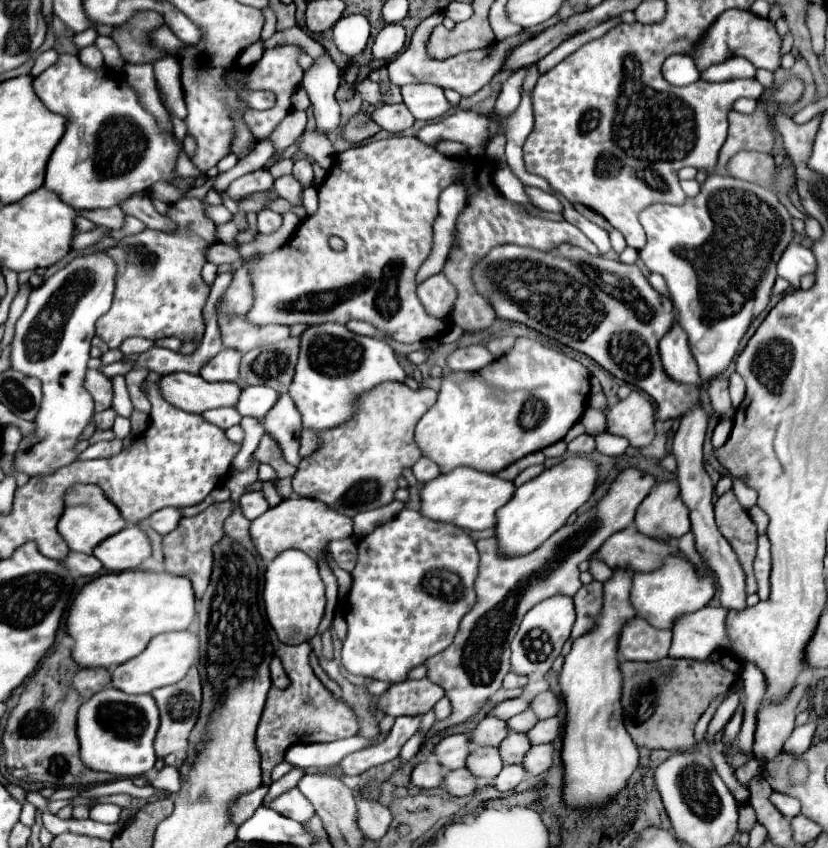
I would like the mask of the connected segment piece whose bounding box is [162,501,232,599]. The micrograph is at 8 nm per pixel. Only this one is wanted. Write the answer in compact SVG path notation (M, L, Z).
M232 501L214 503L196 517L184 517L180 521L180 527L176 527L176 531L164 537L164 543L162 543L164 545L164 569L168 573L188 577L194 585L196 599L200 599L200 595L208 587L208 575L212 573L212 545L222 539L224 535L222 527L230 513L232 513Z

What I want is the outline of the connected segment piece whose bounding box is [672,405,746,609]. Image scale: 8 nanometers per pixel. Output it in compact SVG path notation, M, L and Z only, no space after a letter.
M698 405L694 411L684 415L680 419L680 429L676 431L672 455L678 461L678 485L680 485L680 497L684 499L684 505L690 509L690 521L692 521L692 533L696 541L696 551L706 561L706 565L714 572L720 591L720 605L726 609L744 609L746 607L746 583L744 583L744 571L736 559L736 553L732 547L728 547L728 541L720 535L716 523L714 523L714 485L704 469L702 461L702 443L706 435L708 415L704 413L702 405Z

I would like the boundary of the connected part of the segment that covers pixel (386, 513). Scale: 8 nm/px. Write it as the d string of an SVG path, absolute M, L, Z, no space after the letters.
M392 501L384 507L378 507L378 509L372 509L372 511L364 511L364 513L358 513L354 517L354 535L356 537L364 537L368 535L368 531L376 529L378 525L394 519L396 513L400 513L404 509L404 503L402 501Z

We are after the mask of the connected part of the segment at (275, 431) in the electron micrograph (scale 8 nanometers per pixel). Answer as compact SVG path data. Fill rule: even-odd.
M282 393L276 407L272 407L264 420L265 431L280 443L284 459L292 465L298 465L298 439L302 431L302 417L290 395Z

